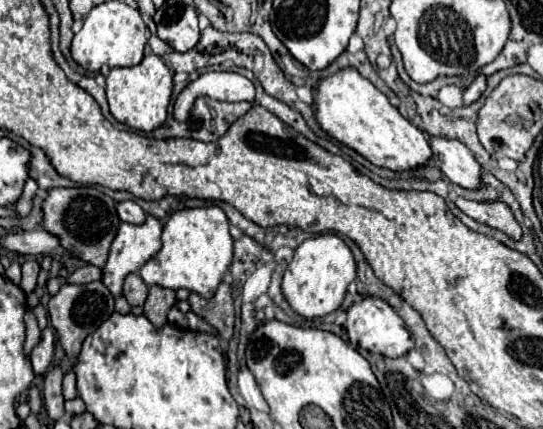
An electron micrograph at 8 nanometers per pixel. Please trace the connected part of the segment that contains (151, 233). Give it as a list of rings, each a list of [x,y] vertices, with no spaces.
[[[147,216],[145,224],[121,224],[111,244],[109,260],[103,266],[103,284],[115,298],[123,294],[123,280],[131,272],[139,272],[141,266],[151,260],[161,248],[161,222]]]

